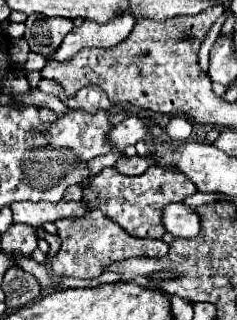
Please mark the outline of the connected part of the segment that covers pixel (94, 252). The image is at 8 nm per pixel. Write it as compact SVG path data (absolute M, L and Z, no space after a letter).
M94 209L88 215L78 217L78 219L58 219L54 225L58 229L62 247L56 259L52 259L50 269L58 277L66 275L80 279L96 279L112 263L132 259L132 257L164 257L168 253L168 245L164 241L132 237L112 219L108 219L100 209Z

